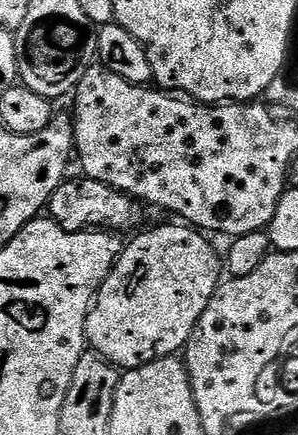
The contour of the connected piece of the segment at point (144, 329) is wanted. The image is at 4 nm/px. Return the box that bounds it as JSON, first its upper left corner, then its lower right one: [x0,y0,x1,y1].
[86,223,224,372]

